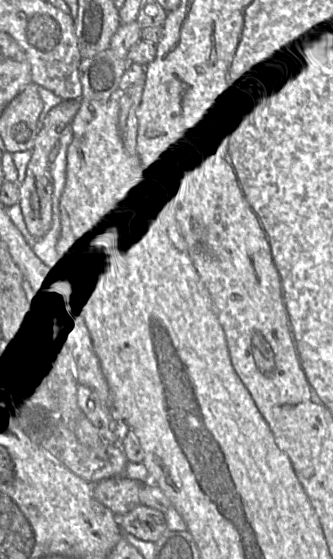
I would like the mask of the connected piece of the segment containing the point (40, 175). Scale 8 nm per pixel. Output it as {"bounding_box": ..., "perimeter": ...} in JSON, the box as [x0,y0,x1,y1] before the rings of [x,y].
{"bounding_box":[19,100,80,239],"perimeter":[[[64,100],[51,109],[38,131],[32,149],[31,159],[27,165],[26,176],[20,184],[19,205],[29,233],[36,239],[42,238],[52,226],[52,196],[54,180],[51,174],[51,162],[54,162],[58,151],[58,142],[65,128],[71,123],[80,108],[80,100]]]}

